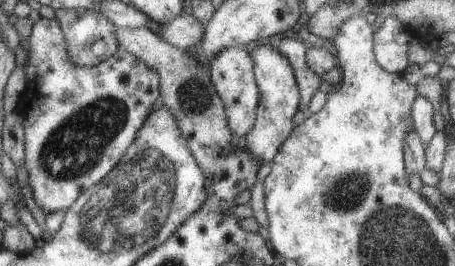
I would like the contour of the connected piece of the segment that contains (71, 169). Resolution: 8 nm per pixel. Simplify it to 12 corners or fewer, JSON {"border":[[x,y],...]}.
{"border":[[29,38],[27,169],[49,215],[102,183],[160,98],[119,48],[81,67]]}

